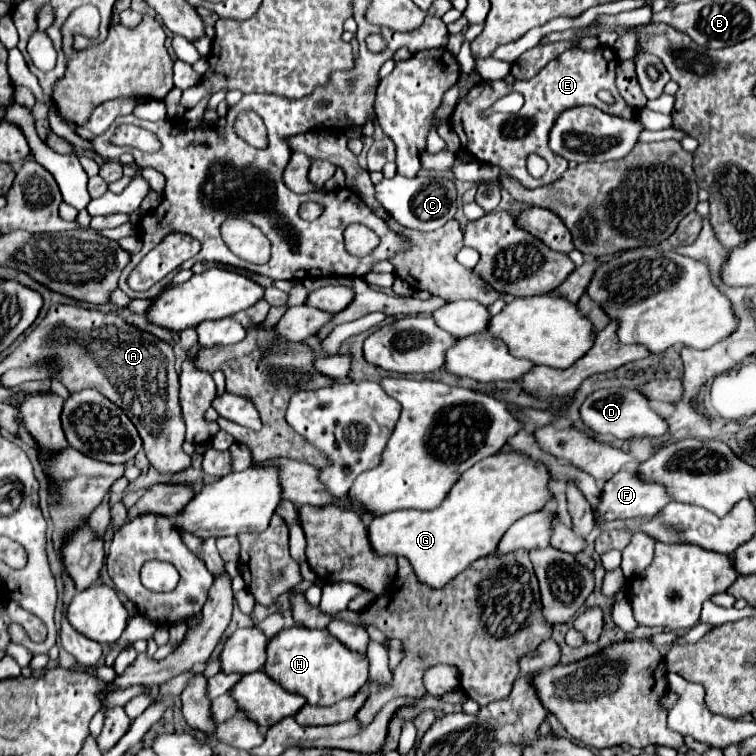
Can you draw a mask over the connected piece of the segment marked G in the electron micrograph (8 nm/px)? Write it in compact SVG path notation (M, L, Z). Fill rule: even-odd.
M498 452L464 472L438 508L428 512L396 510L376 516L368 528L370 544L382 556L406 556L420 582L442 588L474 560L492 554L516 520L542 510L554 498L550 480L544 462L520 452Z

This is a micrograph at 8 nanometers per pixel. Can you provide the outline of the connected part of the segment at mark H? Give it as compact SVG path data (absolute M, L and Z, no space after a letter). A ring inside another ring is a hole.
M304 626L282 630L268 642L268 660L264 670L288 692L302 694L308 704L320 706L330 706L338 700L354 696L368 682L366 654L352 652L328 630L310 630Z

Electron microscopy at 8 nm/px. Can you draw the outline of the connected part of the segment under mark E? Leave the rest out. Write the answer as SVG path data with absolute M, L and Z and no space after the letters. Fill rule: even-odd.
M596 46L592 50L582 50L582 48L572 48L560 54L556 60L552 60L548 66L544 66L532 80L524 82L514 82L508 86L506 82L480 82L474 86L464 100L454 108L452 112L452 128L458 134L462 148L476 156L482 162L494 164L500 168L500 176L512 176L512 180L520 182L524 188L538 188L544 184L550 184L552 180L558 180L562 172L568 168L568 162L560 156L556 156L548 148L548 132L560 112L582 106L582 104L592 104L608 114L622 116L622 118L632 118L634 108L630 108L624 98L618 94L616 88L616 66L618 66L618 56L612 52L610 46ZM598 90L610 90L612 96L616 98L614 106L604 104L598 100ZM508 92L526 92L526 102L516 114L502 114L494 112L490 116L480 116L480 108L490 108L498 98L506 96ZM528 154L538 154L548 162L548 172L542 178L532 178L526 170L526 156Z

